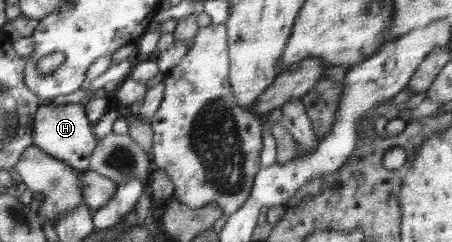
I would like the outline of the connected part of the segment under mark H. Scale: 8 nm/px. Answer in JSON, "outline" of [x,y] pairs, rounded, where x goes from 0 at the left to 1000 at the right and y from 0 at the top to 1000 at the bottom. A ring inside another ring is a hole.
{"outline":[[[179,426],[91,438],[73,508],[73,558],[77,603],[179,707],[199,702],[201,645],[223,583],[210,558],[210,512],[195,488],[190,442]]]}

